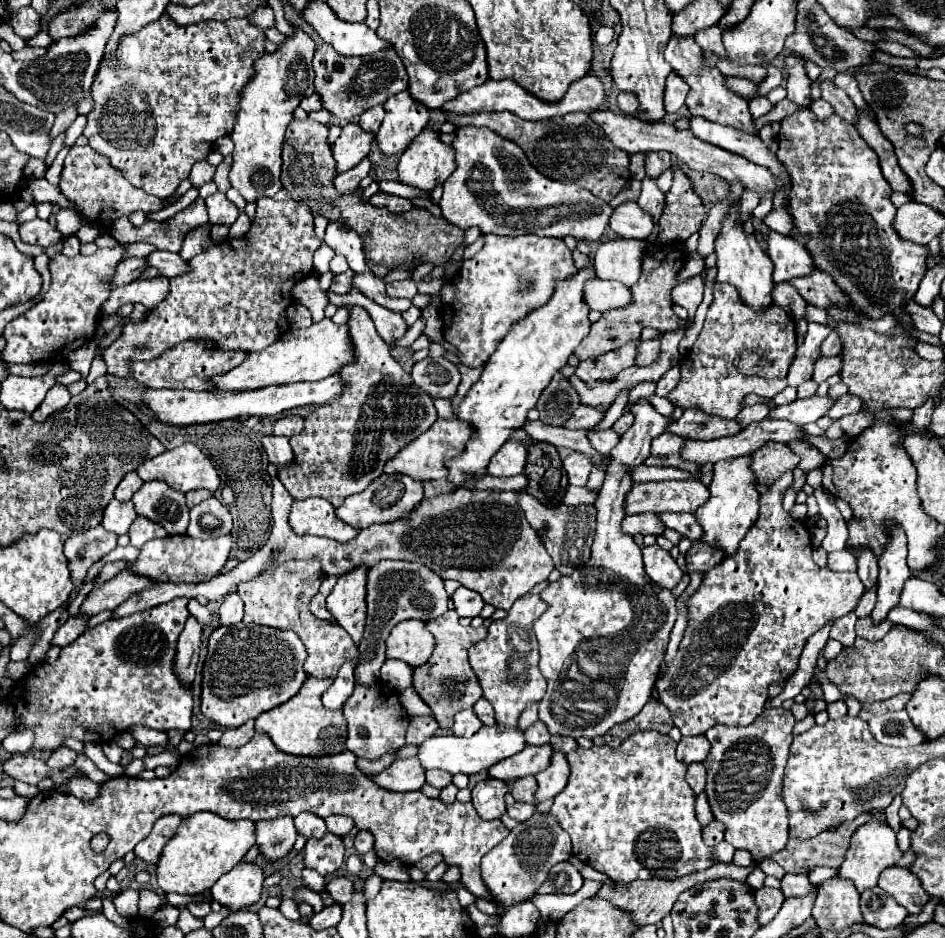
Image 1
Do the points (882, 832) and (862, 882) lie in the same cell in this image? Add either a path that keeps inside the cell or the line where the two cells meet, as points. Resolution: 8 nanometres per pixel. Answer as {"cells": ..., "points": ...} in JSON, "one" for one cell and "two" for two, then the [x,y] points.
{"cells":"one","points":[[873,857]]}

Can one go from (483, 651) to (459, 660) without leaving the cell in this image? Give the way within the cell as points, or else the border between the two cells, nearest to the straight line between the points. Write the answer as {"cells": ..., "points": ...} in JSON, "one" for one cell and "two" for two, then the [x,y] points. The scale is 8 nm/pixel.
{"cells":"two","points":[[483,696],[483,688],[479,683],[475,670],[471,667],[468,652],[473,645],[487,638],[488,628]]}

